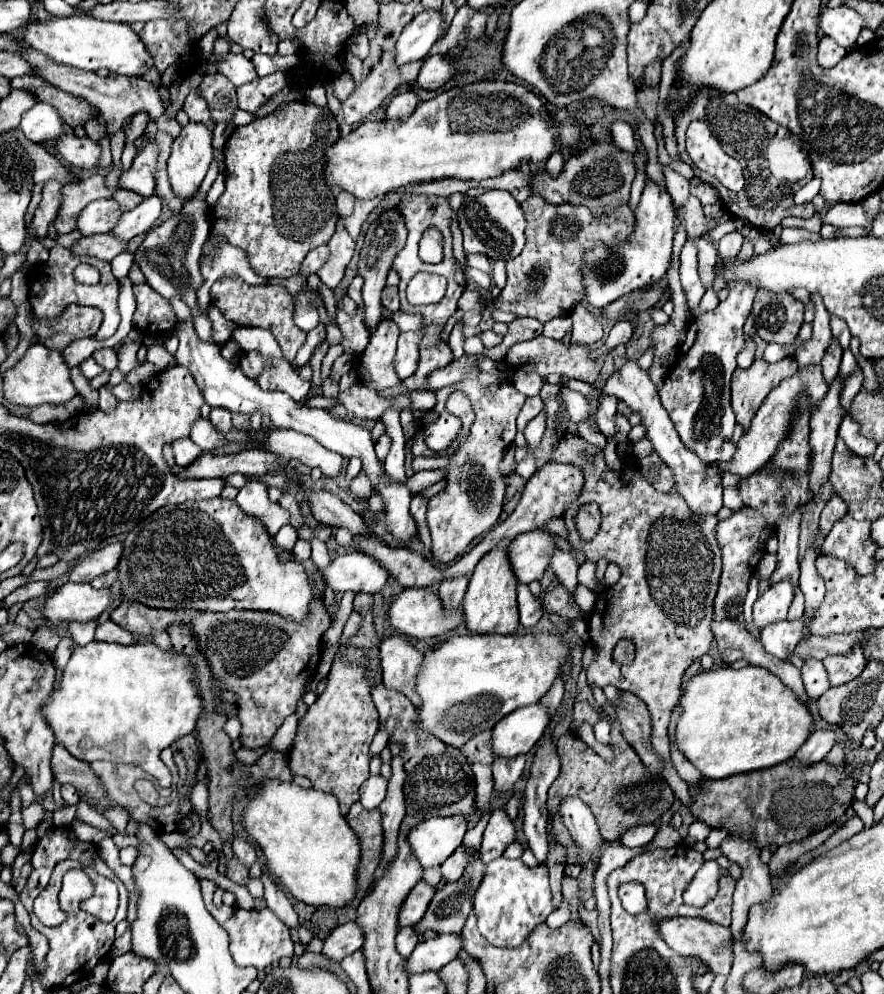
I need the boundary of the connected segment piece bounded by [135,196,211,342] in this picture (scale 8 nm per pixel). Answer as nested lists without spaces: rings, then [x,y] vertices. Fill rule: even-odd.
[[[195,196],[189,202],[185,202],[183,208],[175,212],[169,220],[165,220],[157,228],[151,228],[147,238],[141,242],[141,246],[135,252],[135,264],[141,268],[147,282],[163,298],[167,300],[179,298],[191,308],[195,332],[203,342],[211,342],[211,320],[203,310],[199,310],[197,288],[203,284],[203,276],[199,270],[199,258],[201,258],[201,248],[209,238],[209,232],[211,232],[209,204],[203,198]]]

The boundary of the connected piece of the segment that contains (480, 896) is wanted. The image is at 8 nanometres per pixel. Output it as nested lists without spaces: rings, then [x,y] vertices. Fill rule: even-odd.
[[[501,856],[486,864],[483,877],[473,898],[473,910],[479,920],[477,924],[481,936],[493,946],[521,946],[531,930],[545,922],[545,918],[555,910],[545,864],[529,868],[521,859],[511,860]]]

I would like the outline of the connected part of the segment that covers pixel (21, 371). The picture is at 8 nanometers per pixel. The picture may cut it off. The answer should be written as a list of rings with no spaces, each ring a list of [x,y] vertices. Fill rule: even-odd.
[[[33,344],[27,348],[23,358],[3,374],[3,396],[7,402],[17,406],[39,406],[39,404],[63,404],[77,396],[77,390],[69,378],[69,366],[57,350],[49,350],[43,344]]]

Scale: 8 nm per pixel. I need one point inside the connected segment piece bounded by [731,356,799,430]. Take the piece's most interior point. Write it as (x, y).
(749, 388)

